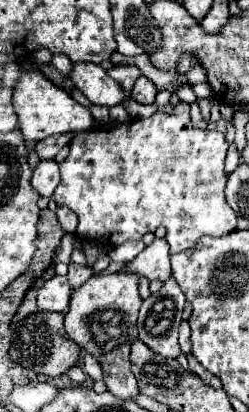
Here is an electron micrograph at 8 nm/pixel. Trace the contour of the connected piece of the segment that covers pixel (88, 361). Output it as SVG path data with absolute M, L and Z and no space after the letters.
M85 354L83 358L83 370L87 376L91 376L93 380L103 380L103 370L99 366L99 362L91 356L91 354Z

